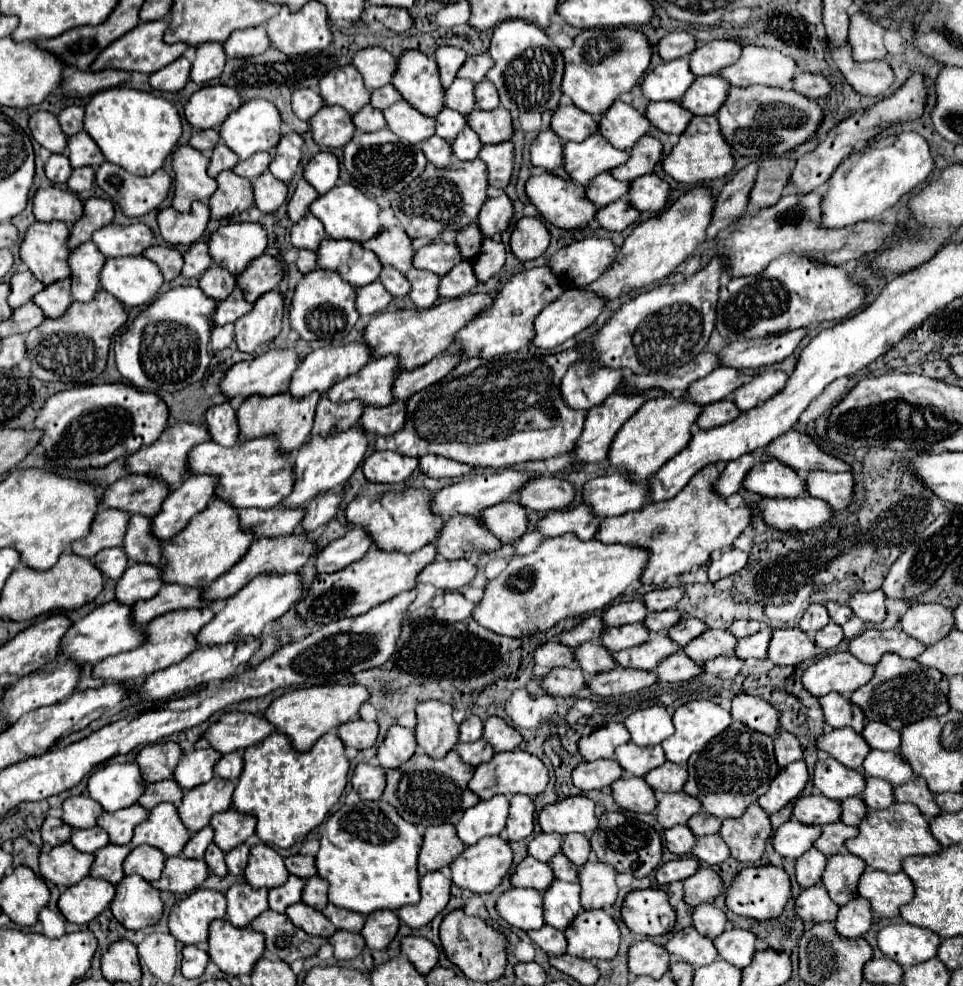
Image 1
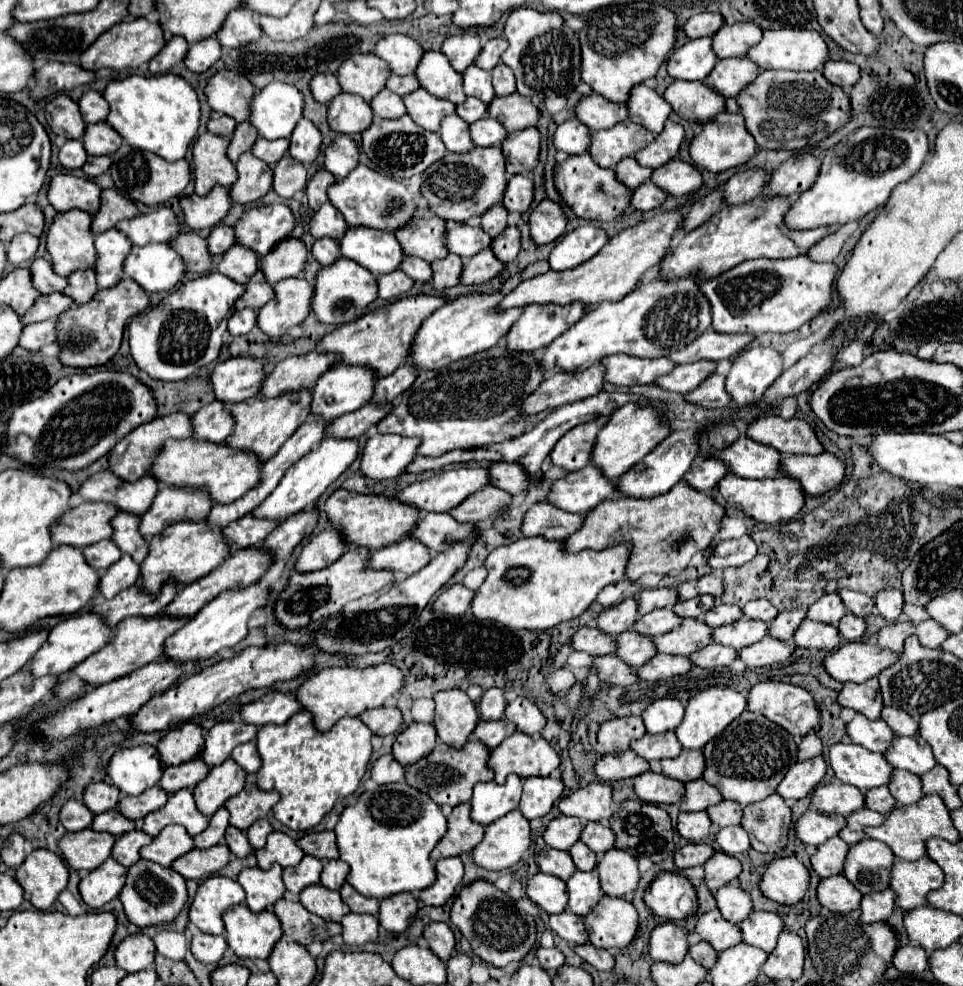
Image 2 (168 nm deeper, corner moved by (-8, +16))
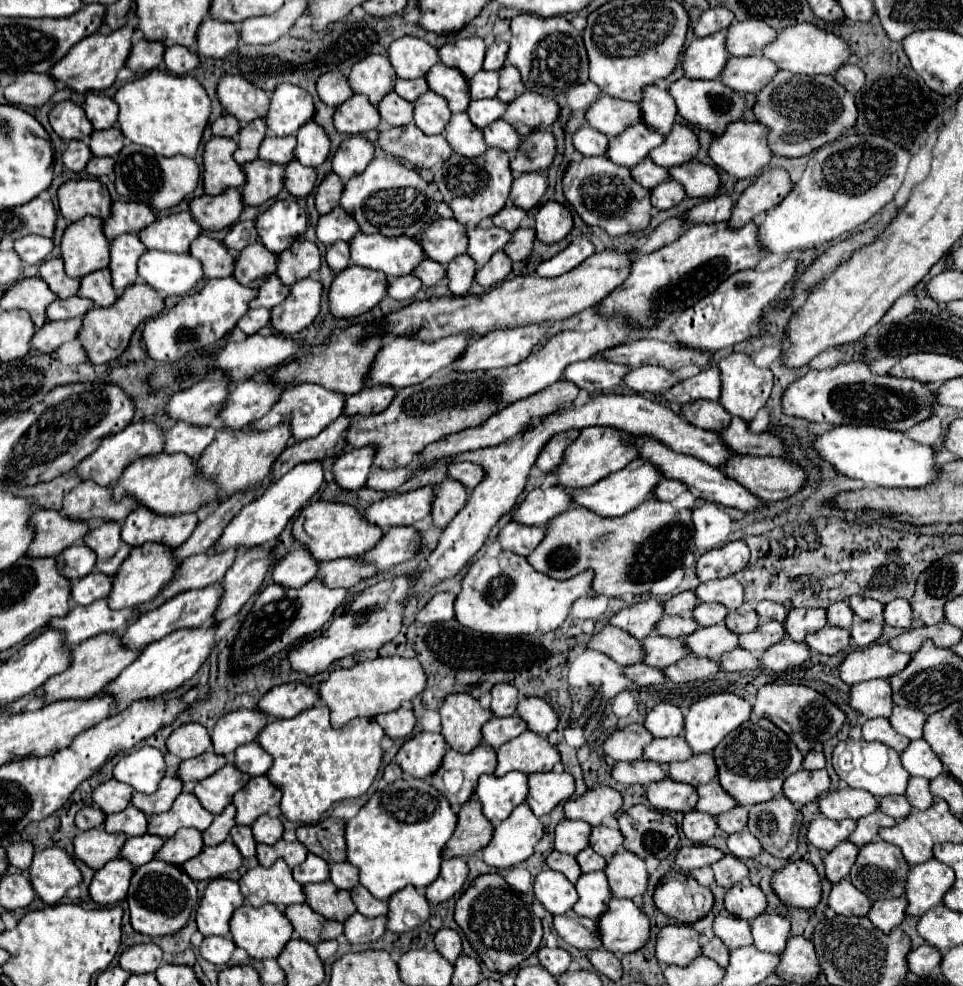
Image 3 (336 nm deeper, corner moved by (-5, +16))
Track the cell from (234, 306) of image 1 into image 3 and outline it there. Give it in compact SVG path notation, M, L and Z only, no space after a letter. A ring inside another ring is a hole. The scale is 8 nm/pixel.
M274 274L272 278L268 278L268 280L262 284L262 288L260 288L260 292L258 292L258 298L252 300L250 308L260 308L260 306L262 306L262 308L274 308L276 304L280 304L280 302L286 300L288 292L290 292L290 286L280 284L280 278Z

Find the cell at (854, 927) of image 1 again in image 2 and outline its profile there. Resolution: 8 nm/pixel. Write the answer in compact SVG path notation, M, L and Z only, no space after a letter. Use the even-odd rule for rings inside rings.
M883 890L883 892L871 892L861 898L861 922L885 922L895 908L895 892Z

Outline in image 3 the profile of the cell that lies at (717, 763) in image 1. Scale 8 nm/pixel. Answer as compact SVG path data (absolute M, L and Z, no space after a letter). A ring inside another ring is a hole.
M760 718L756 722L748 720L746 724L742 724L742 728L728 734L728 738L716 746L714 758L718 764L720 784L730 796L736 798L740 806L754 806L758 802L778 798L782 794L784 780L796 770L800 770L804 760L788 734L784 744L784 732L766 718Z

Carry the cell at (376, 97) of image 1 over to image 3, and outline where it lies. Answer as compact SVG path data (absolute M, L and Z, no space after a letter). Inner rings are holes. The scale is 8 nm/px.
M416 78L416 80L396 80L394 92L398 96L402 96L404 100L414 102L416 98L420 98L422 94L428 92L428 84L426 84L424 78Z

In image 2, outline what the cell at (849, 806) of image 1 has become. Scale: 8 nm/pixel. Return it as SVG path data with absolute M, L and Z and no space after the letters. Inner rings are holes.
M871 788L871 792L865 792L865 808L871 808L879 814L889 814L895 806L895 798L887 792L887 788Z

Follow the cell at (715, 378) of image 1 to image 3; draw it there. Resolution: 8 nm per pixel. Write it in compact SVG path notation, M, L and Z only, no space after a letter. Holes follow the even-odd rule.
M634 368L624 376L622 380L630 390L644 394L644 392L654 392L654 394L664 394L668 388L672 388L678 380L676 374L664 370L664 368Z

